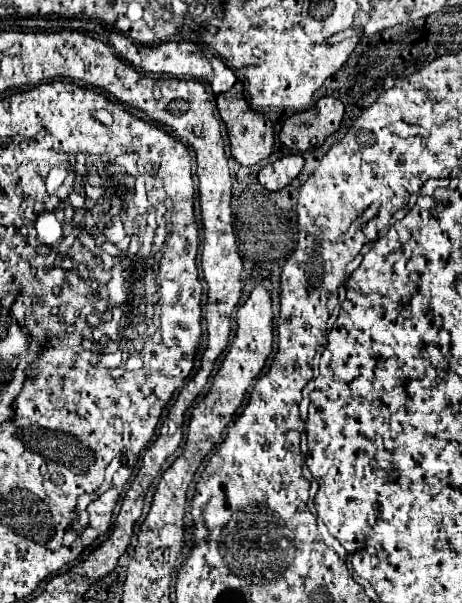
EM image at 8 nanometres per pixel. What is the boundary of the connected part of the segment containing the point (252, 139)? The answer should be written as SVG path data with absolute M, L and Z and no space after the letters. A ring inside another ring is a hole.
M236 82L228 92L222 92L216 96L216 106L218 106L218 112L220 112L220 118L222 122L226 124L226 130L228 130L228 138L230 138L230 154L242 164L242 166L254 166L258 164L260 160L268 158L272 154L272 148L274 148L274 128L272 128L272 122L268 118L264 118L262 114L254 112L246 100L244 100L244 94L242 94L242 84Z

